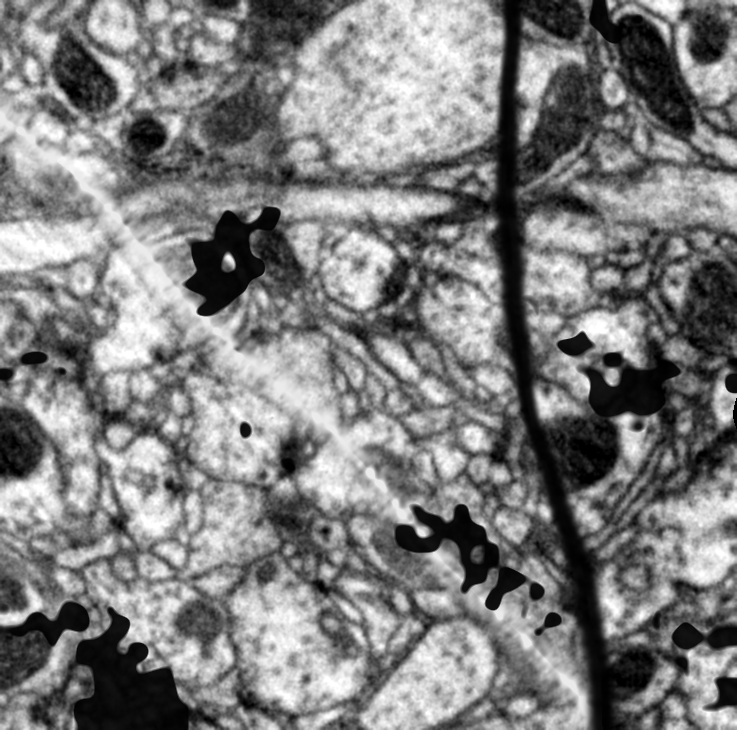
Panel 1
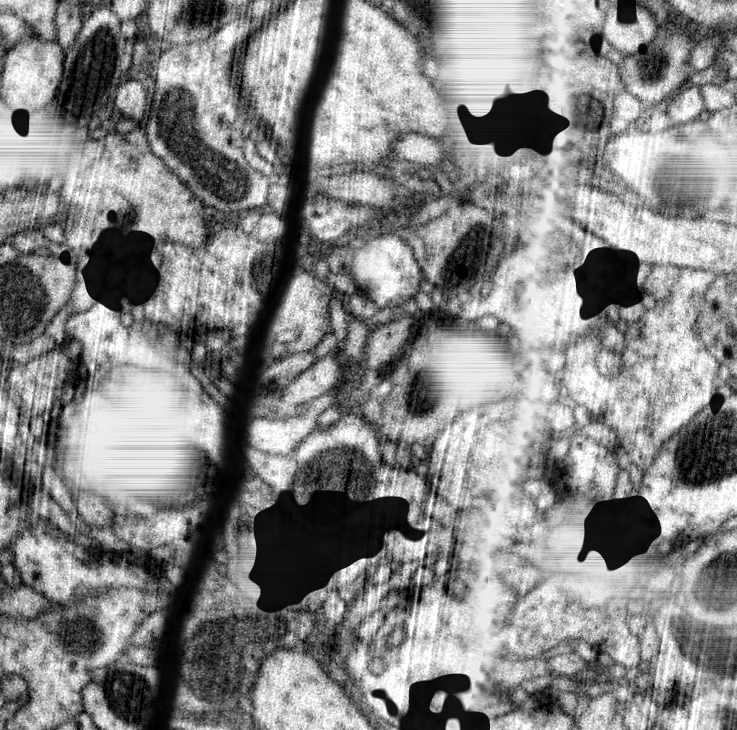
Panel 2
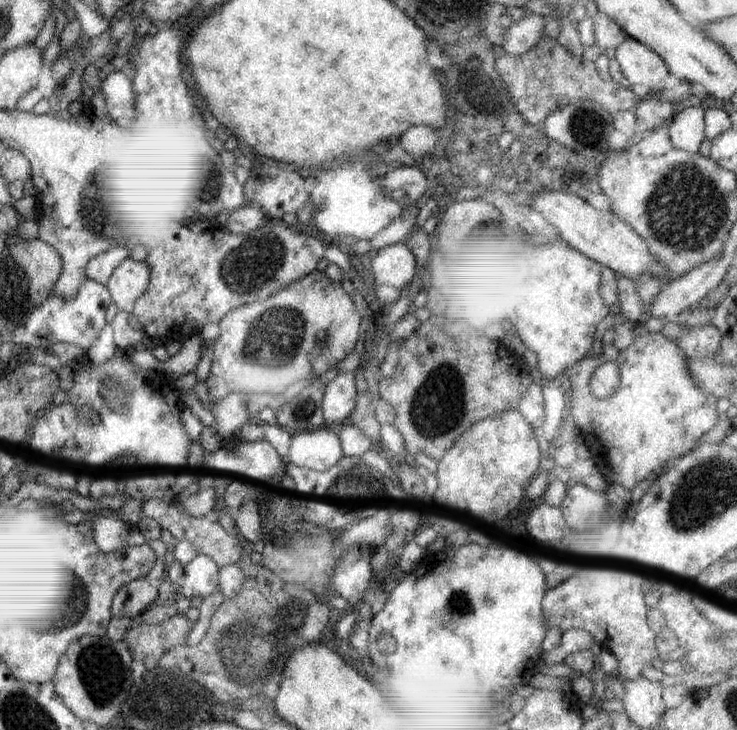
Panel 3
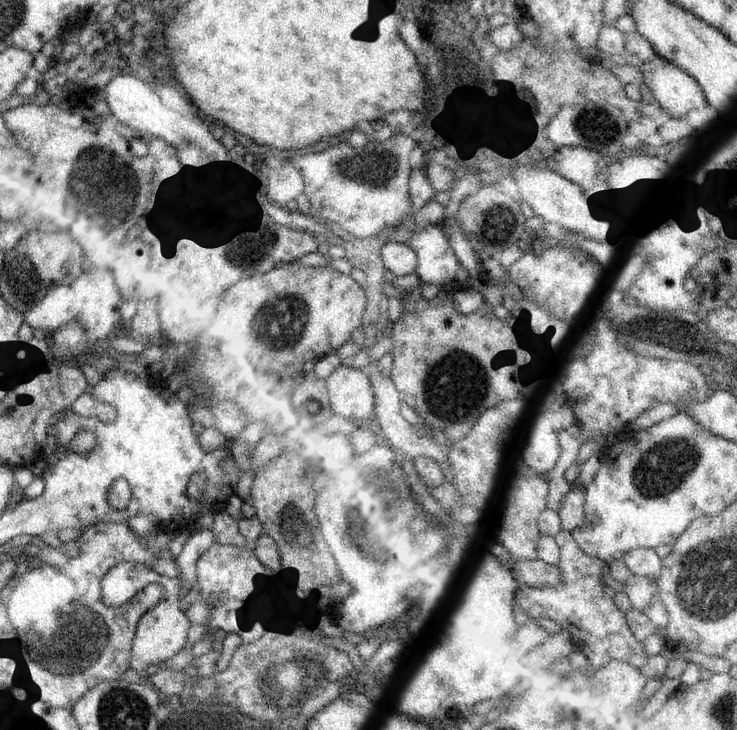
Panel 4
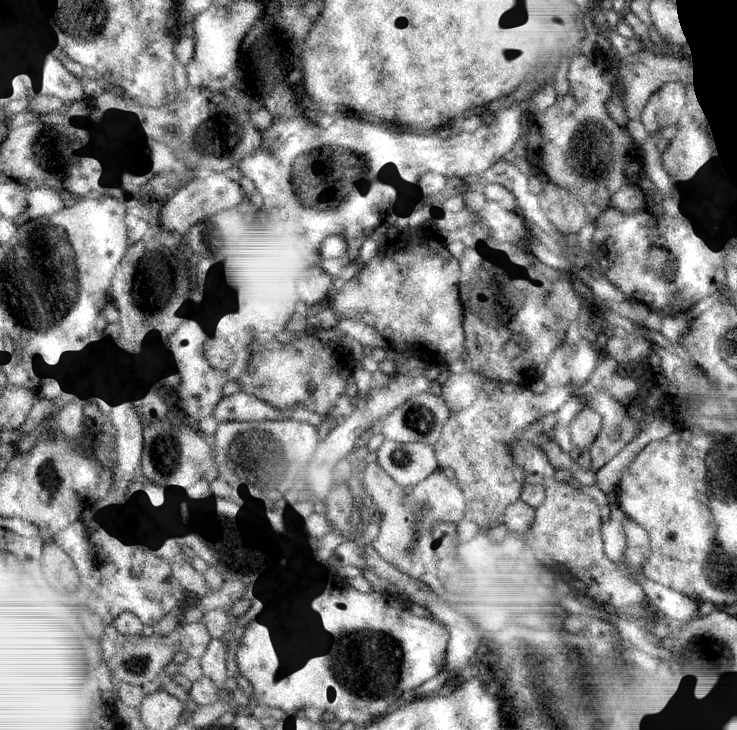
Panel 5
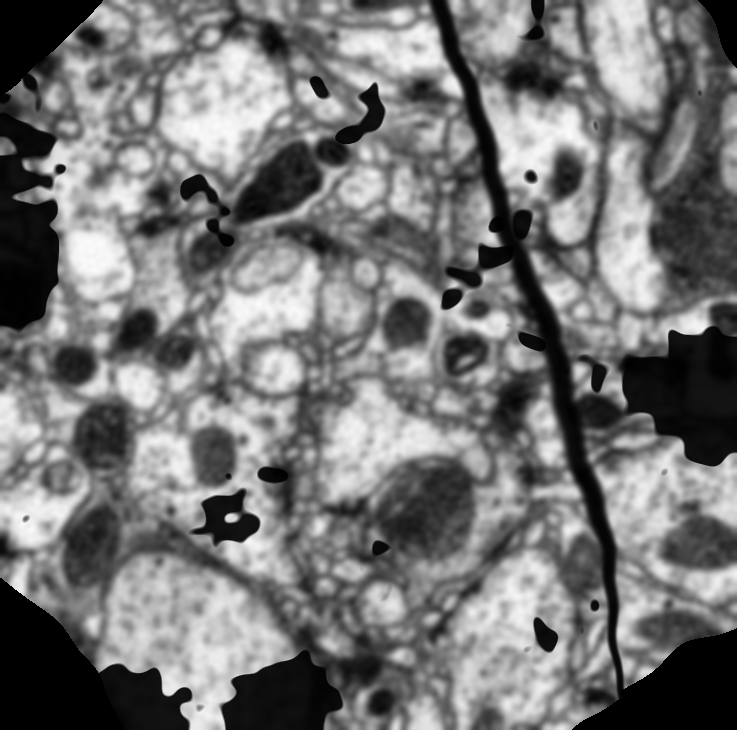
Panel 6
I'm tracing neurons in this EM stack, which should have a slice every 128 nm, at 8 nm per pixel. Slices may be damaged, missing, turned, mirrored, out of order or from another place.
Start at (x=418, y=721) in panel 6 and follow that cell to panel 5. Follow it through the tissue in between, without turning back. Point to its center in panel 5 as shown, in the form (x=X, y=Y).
(x=665, y=107)

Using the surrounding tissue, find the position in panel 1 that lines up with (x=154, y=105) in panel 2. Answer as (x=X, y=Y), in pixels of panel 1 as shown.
(x=587, y=98)

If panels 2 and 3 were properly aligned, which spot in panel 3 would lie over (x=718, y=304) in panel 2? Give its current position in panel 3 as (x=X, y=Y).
(x=721, y=333)

